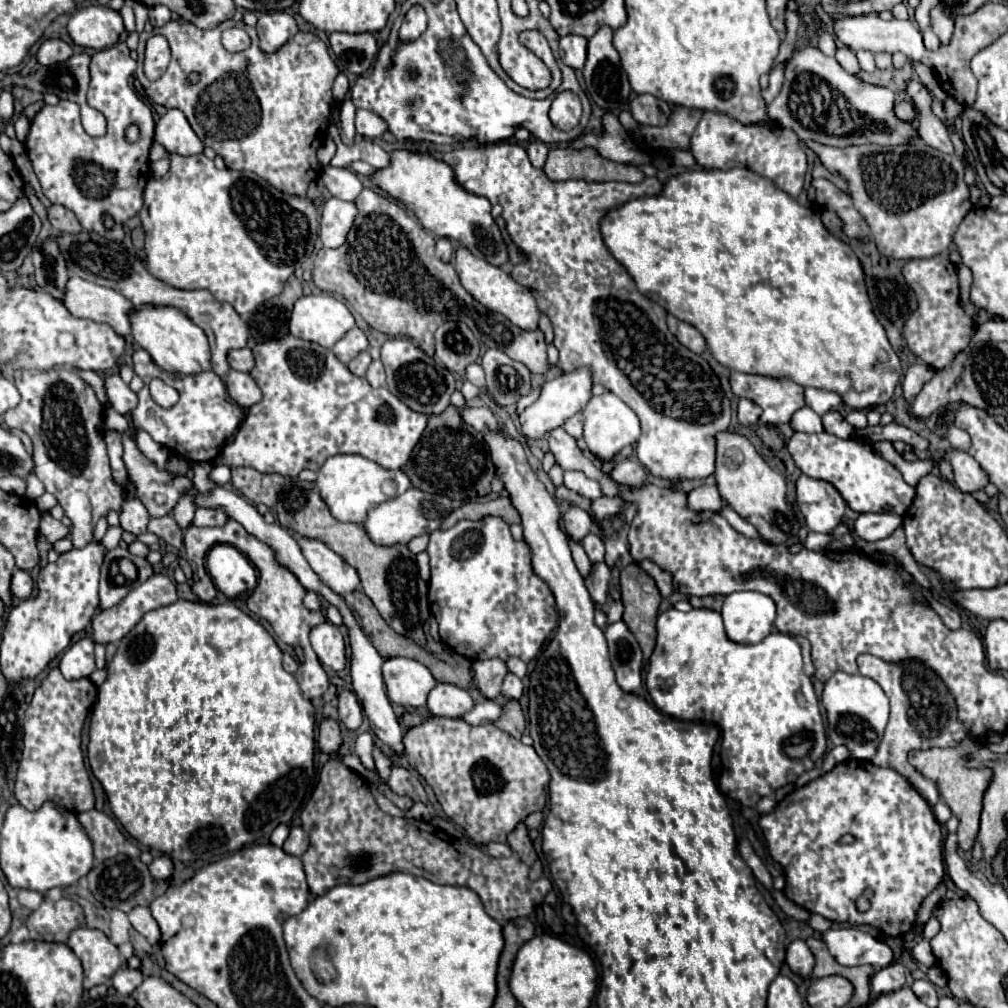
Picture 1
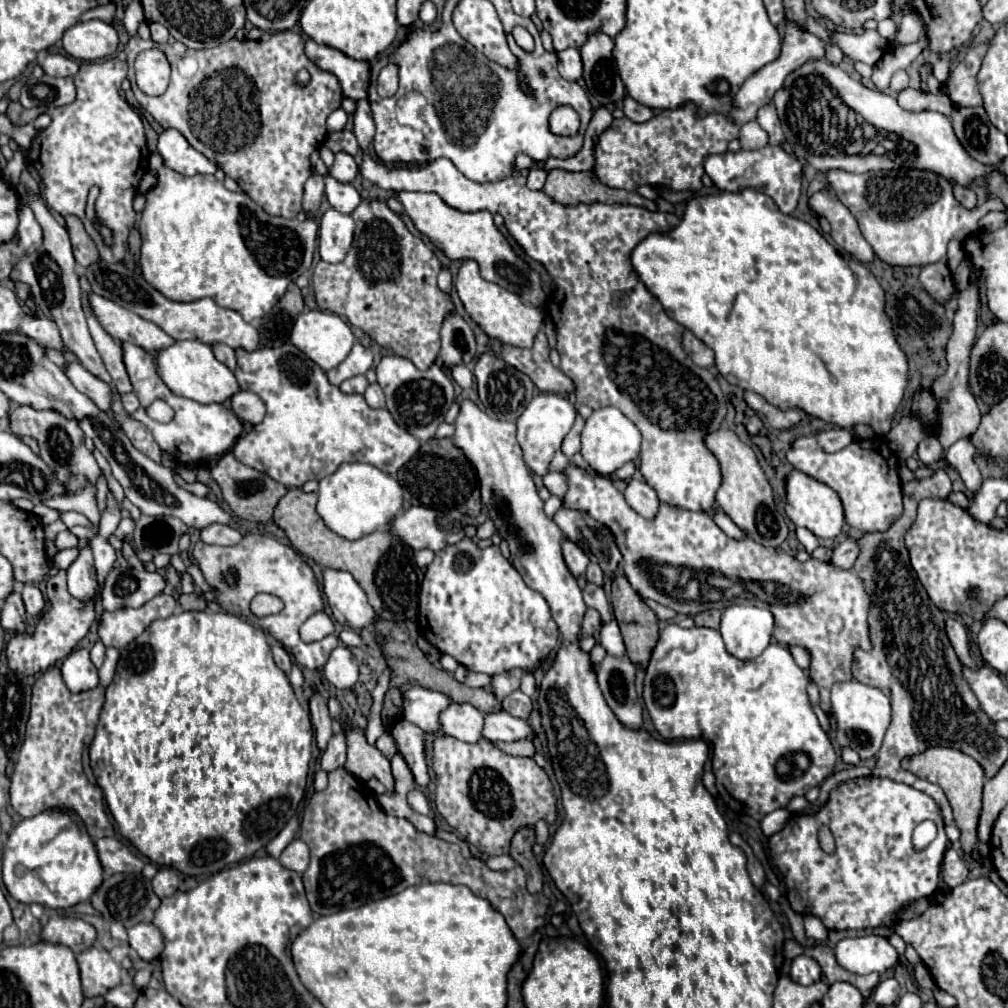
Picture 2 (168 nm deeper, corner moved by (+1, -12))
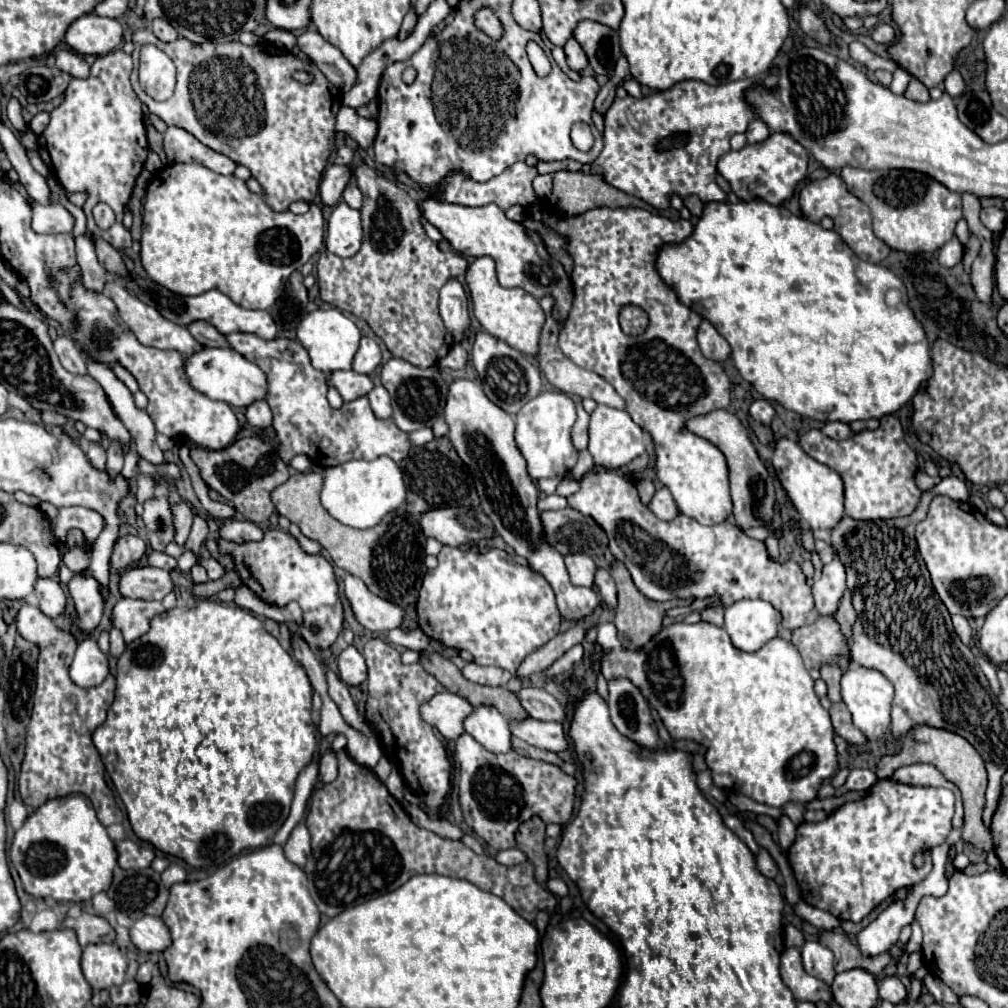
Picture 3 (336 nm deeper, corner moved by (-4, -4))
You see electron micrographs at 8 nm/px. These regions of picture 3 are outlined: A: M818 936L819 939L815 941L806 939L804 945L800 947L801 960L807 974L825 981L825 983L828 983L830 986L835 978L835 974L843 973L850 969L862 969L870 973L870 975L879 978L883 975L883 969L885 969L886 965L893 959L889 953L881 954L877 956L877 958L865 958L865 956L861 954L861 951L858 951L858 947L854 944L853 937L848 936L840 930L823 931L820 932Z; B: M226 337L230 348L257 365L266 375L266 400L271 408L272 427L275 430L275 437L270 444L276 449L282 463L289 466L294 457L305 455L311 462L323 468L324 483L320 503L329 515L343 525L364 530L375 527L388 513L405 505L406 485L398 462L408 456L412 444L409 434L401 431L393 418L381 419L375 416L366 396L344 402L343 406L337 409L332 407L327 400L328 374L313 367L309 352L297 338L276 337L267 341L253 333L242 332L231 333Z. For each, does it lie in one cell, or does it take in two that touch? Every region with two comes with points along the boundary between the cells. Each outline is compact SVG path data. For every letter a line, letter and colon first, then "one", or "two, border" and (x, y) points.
A: two, border (818, 940), (819, 943), (832, 953), (833, 970), (836, 973)
B: two, border (397, 462), (386, 455), (381, 455), (372, 459), (353, 458), (323, 469)

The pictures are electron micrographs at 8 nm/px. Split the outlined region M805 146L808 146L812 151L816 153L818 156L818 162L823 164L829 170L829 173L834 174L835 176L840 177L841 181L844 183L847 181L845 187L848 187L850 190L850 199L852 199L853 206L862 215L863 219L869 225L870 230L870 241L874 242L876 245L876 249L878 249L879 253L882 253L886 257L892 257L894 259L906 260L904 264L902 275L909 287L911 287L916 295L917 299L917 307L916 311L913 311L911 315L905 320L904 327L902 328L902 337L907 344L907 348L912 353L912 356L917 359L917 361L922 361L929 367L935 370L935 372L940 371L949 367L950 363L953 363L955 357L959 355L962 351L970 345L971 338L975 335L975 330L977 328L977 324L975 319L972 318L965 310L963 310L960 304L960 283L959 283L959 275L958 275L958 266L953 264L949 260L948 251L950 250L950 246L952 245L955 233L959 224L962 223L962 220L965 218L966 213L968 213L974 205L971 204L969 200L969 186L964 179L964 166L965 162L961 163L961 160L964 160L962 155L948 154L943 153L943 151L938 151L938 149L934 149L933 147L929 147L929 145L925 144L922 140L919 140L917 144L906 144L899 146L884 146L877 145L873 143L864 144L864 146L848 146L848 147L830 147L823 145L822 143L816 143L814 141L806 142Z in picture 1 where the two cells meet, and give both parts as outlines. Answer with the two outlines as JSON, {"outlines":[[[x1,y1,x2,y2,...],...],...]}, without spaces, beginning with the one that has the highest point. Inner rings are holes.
{"outlines":[[[919,140,917,144,906,144,899,146,884,146,867,143,864,144,864,146,830,147,814,141,806,142,805,146,808,146,816,153,818,156,818,162,823,164,823,166,829,170,829,173,840,177,843,183,844,179,847,181,844,185,850,190,850,199,852,199,853,206,855,206,855,209,857,209,859,214,862,215,863,219,865,219,867,225,869,225,870,241,874,242,879,253,882,253,886,257,892,257,900,260,929,259,930,257,935,257,939,254,948,253,959,224,962,223,966,213,974,208,974,205,972,205,969,200,970,187,964,179,964,166,966,163,961,163,961,160,964,160,964,157,962,155,957,155,957,153,954,155,943,153,943,151,938,151,938,149,929,147,929,145,925,144,922,140]],[[948,253,929,259,910,259,904,264,902,275,916,295,917,307,905,320,902,337,917,361,940,371,949,367,955,357,970,345,977,324,960,304,958,266,949,260]]]}

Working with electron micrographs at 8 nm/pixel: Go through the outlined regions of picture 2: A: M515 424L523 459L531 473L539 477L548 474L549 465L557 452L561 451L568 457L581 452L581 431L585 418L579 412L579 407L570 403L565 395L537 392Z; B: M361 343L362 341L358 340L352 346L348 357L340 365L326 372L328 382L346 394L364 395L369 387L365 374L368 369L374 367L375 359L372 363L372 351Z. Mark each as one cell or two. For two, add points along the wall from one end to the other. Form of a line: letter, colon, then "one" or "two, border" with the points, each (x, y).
A: two, border (578, 411), (572, 426), (563, 437), (560, 450)
B: two, border (364, 375), (356, 374), (350, 376), (339, 386)

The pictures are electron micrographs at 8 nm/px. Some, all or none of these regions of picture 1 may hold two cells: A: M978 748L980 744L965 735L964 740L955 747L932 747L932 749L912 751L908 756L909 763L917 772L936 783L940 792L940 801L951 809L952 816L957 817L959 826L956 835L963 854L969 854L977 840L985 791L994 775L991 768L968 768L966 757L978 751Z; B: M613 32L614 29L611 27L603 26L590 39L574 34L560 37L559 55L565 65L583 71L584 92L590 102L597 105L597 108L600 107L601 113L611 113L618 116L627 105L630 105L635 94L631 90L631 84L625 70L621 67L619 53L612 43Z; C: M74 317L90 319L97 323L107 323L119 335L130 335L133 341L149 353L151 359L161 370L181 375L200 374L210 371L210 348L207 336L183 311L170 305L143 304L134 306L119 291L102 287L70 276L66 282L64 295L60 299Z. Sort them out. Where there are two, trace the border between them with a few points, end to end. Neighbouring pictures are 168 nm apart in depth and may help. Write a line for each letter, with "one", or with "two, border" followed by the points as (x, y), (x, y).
A: one
B: two, border (588, 39), (586, 58), (582, 69)
C: two, border (133, 305), (127, 312), (130, 334)

